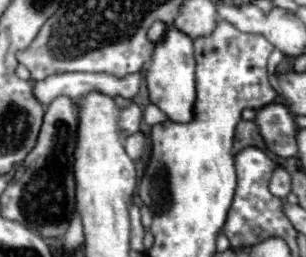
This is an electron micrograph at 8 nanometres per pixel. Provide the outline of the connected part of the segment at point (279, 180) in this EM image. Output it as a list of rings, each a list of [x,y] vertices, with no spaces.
[[[282,167],[274,169],[268,187],[270,187],[270,193],[272,193],[272,195],[284,199],[284,197],[290,193],[290,175],[288,175],[288,171],[282,169]]]

